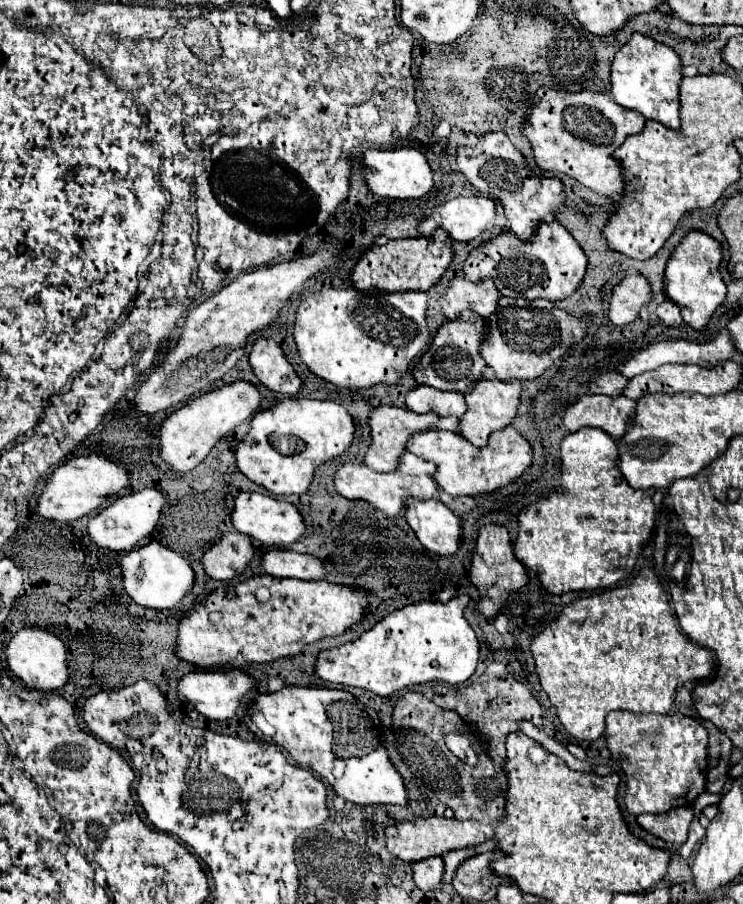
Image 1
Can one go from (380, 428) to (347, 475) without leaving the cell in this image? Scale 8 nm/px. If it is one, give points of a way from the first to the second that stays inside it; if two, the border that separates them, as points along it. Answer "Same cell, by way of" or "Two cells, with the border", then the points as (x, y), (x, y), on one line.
Two cells, with the border (364, 464), (367, 465), (369, 469), (372, 469), (373, 471), (378, 471), (379, 473), (392, 473), (400, 467), (401, 457), (406, 452), (408, 452)

